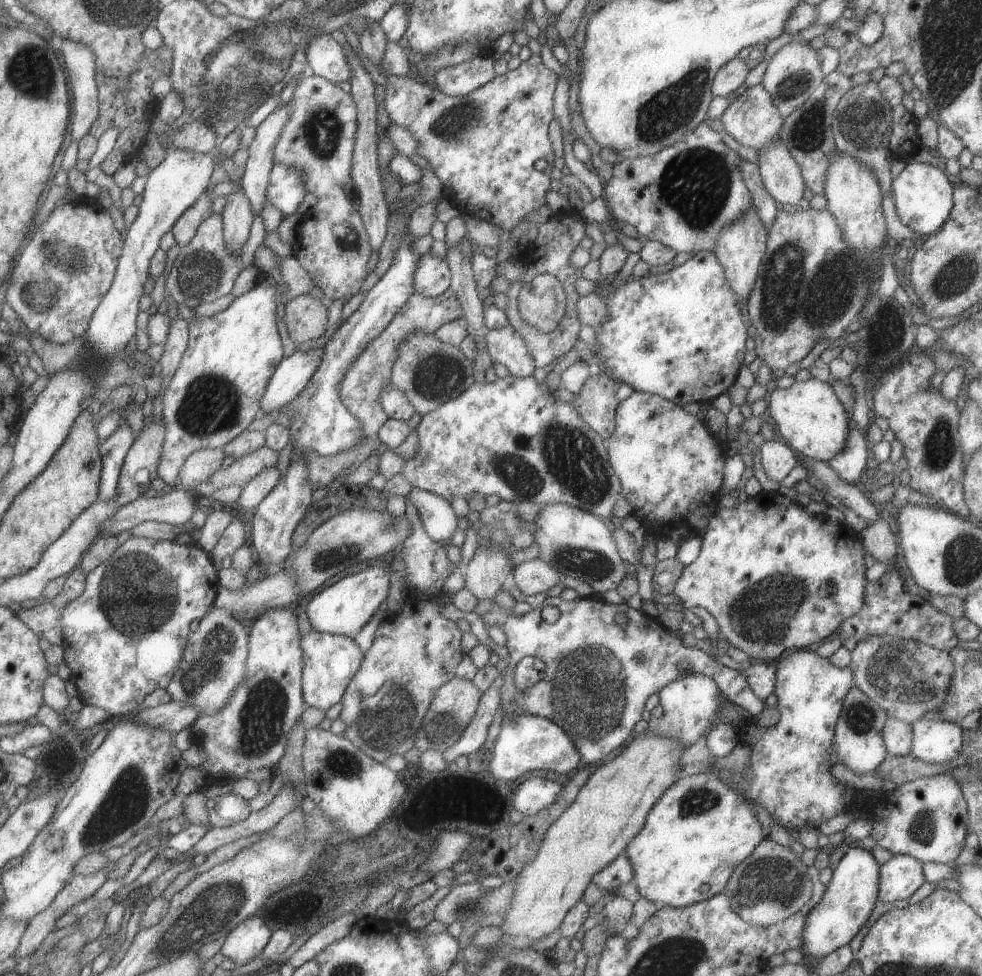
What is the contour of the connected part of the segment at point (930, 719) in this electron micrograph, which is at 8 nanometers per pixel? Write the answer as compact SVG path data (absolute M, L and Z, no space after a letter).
M930 715L911 723L912 741L909 754L926 763L942 763L955 758L962 749L962 728L958 723Z

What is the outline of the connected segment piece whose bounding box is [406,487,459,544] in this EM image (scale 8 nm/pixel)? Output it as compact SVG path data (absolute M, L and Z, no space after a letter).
M412 487L406 498L416 508L429 538L447 544L451 534L457 528L457 517L459 516L457 507L442 496L417 487Z

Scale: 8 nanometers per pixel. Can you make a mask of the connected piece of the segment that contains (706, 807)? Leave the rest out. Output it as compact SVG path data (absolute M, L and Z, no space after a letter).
M709 771L687 775L673 781L652 804L643 826L623 850L632 868L631 882L645 900L657 906L686 907L721 893L735 865L765 838L751 804L724 782Z

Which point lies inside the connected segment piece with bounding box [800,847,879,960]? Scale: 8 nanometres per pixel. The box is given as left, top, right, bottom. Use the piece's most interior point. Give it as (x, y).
(850, 894)

